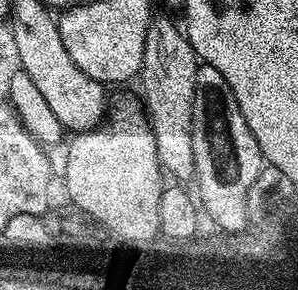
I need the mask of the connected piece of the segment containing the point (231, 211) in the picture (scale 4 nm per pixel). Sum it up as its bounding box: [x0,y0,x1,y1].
[194,63,263,233]

